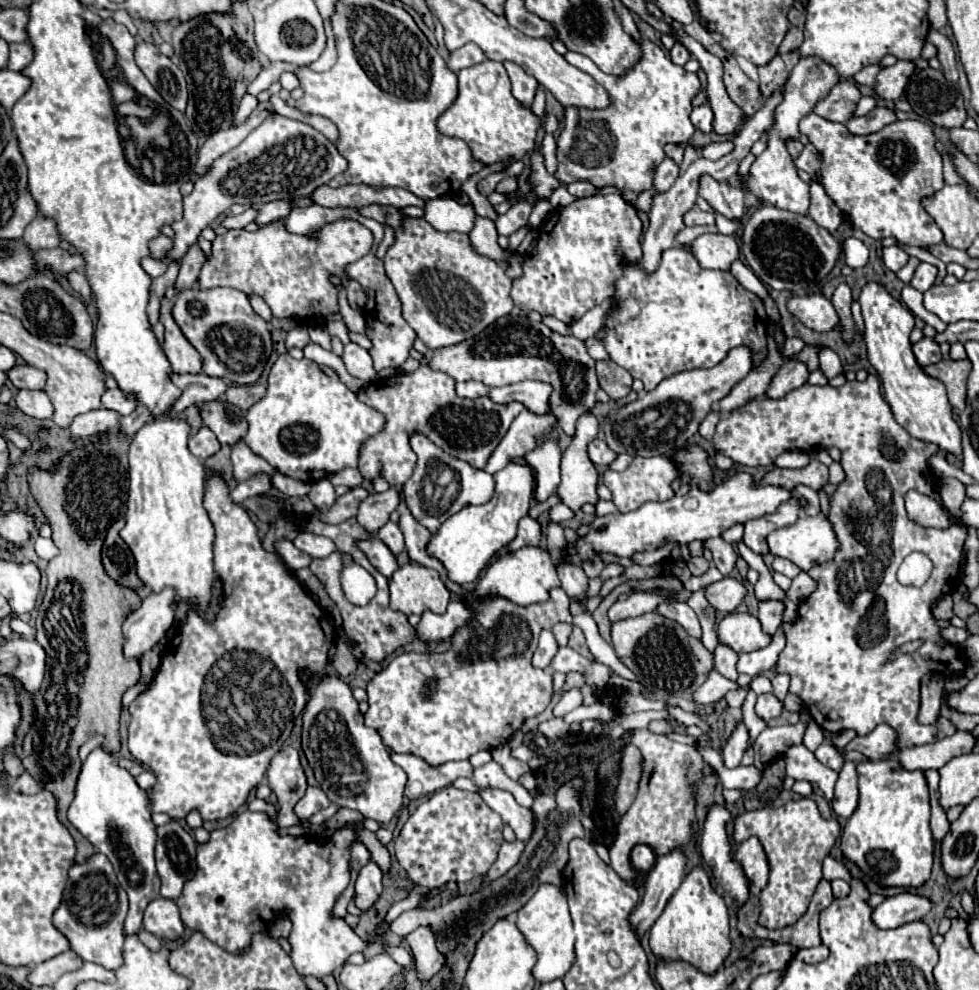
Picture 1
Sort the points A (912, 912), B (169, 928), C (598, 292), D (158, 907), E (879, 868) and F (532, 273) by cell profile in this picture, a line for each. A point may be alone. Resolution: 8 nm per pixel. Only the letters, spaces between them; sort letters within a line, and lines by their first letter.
A
B D
C F
E

